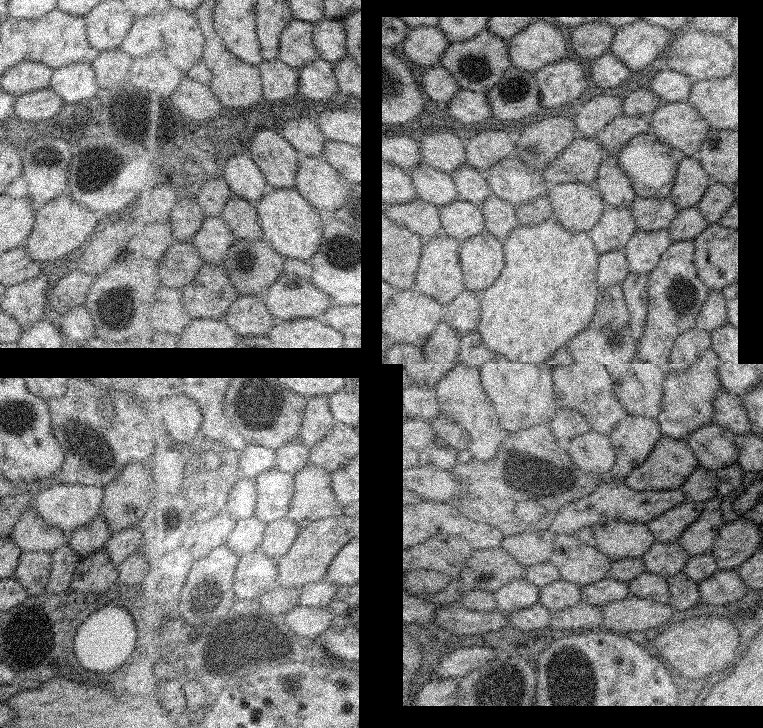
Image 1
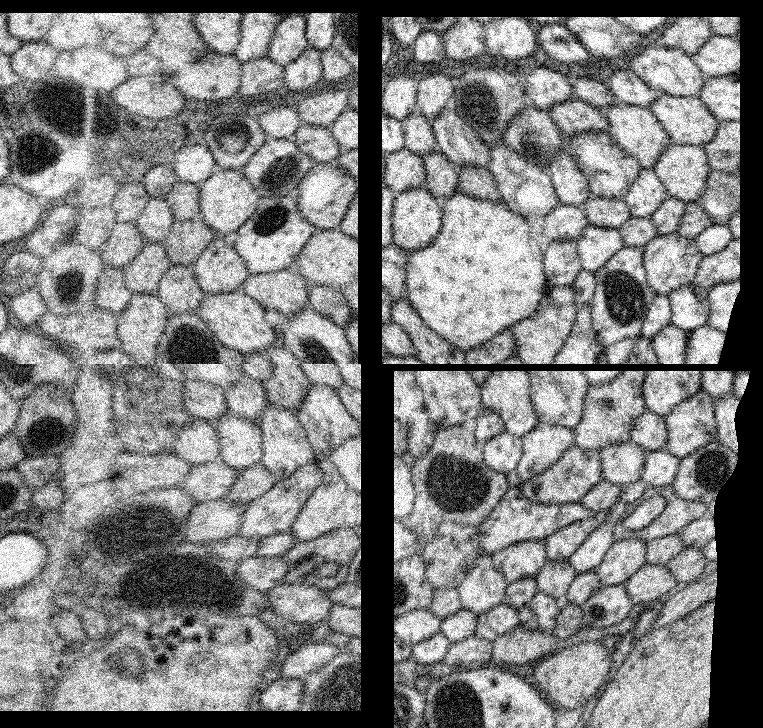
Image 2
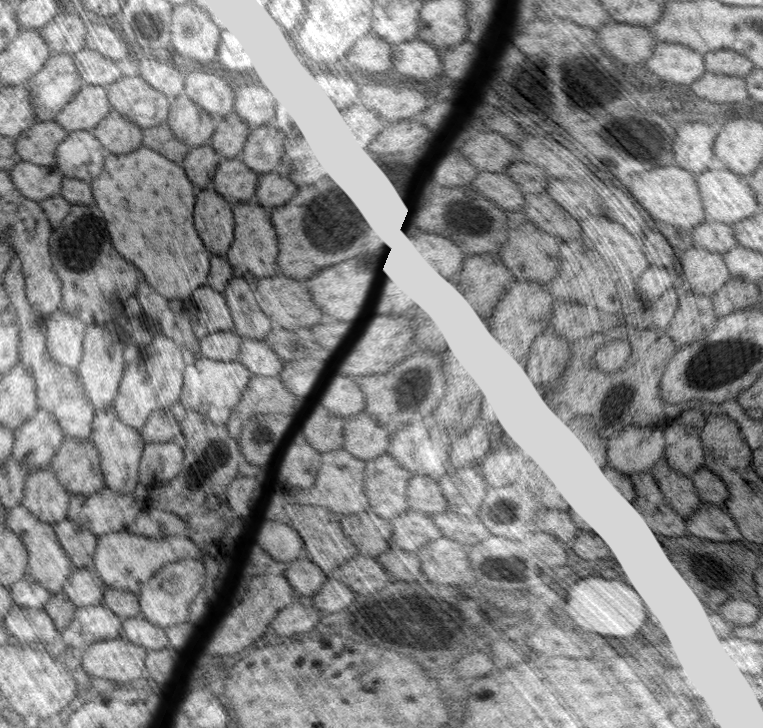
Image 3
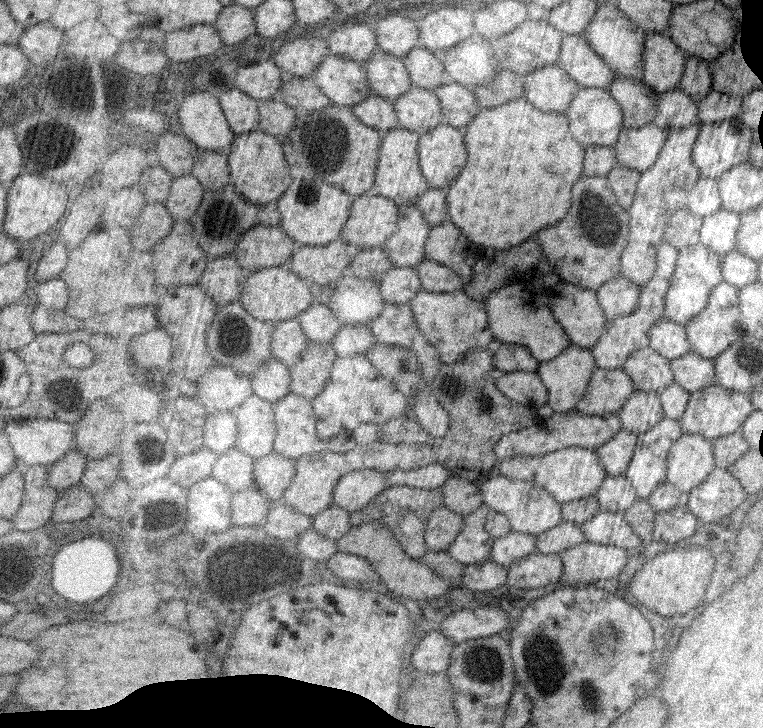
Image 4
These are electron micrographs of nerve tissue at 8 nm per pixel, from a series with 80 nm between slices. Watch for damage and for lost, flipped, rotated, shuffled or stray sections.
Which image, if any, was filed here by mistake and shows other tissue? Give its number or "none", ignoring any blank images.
none

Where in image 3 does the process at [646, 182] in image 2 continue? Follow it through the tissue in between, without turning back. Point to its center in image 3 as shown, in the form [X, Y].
[8, 114]

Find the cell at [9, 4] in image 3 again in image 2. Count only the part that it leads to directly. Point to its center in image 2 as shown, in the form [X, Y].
[691, 123]

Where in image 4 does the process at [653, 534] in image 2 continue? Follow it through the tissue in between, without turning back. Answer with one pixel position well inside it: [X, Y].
[716, 412]

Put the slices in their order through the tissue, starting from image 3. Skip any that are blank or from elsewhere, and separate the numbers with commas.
3, 4, 1, 2

